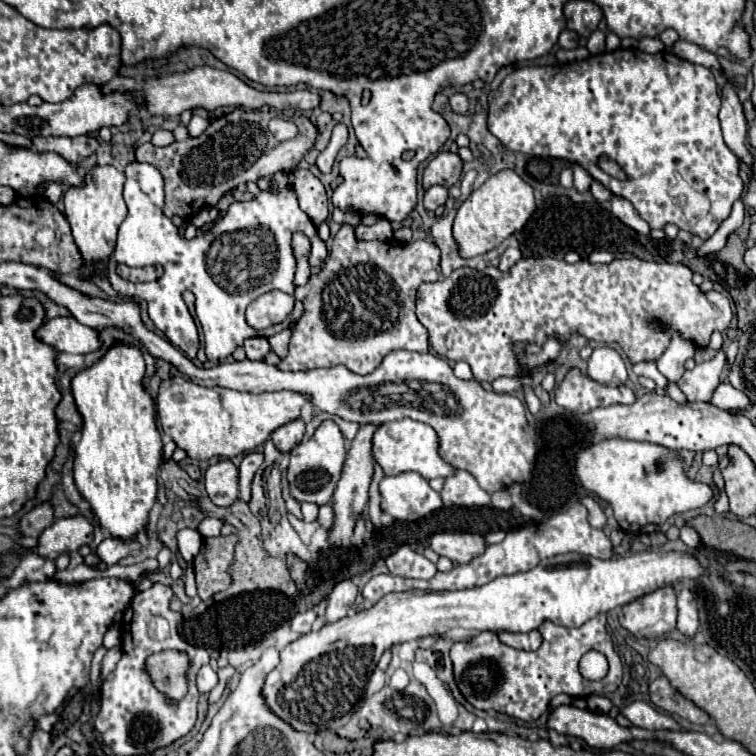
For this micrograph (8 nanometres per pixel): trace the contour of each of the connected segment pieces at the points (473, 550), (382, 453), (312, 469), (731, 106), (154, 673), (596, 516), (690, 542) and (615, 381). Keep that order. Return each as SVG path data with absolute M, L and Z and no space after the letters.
M442 532L432 536L430 548L438 556L450 558L454 564L468 564L474 556L482 556L486 550L486 540L484 536L470 532Z
M404 418L398 422L388 422L382 424L372 438L372 454L374 460L382 466L384 474L388 476L396 476L402 472L416 472L422 478L430 480L430 478L446 478L450 474L454 474L454 468L450 464L446 464L440 456L438 456L438 436L434 432L432 426L412 420L412 418Z
M324 420L308 440L302 440L298 446L290 450L290 466L286 470L290 494L298 502L316 502L318 506L330 502L334 488L340 480L344 460L346 460L346 440L332 420Z
M726 80L722 88L722 108L720 108L720 124L724 132L724 142L728 148L746 164L750 164L750 148L746 142L746 130L748 122L744 118L742 102L738 100L738 94L734 92L734 86L730 80Z
M162 652L162 654L152 654L146 658L146 672L150 672L150 680L154 680L154 686L170 700L182 700L186 696L186 670L188 670L188 658L184 652Z
M590 496L582 498L580 502L582 502L582 504L586 506L586 510L588 510L588 520L590 520L590 524L592 524L594 528L602 528L604 522L606 522L606 516L604 516L600 504L598 504L594 498L590 498Z
M682 526L682 528L680 528L680 540L682 540L688 548L698 548L698 546L700 546L700 538L698 538L698 534L694 532L694 528L690 528L690 526Z
M600 346L592 352L592 356L588 360L588 376L592 380L596 380L600 384L608 384L608 386L624 384L628 378L622 356L610 346Z

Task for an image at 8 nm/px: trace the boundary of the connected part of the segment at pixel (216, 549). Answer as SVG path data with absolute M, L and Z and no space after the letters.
M218 536L202 538L202 548L194 558L196 587L198 596L206 601L216 593L226 590L228 584L228 566L234 558L238 536Z

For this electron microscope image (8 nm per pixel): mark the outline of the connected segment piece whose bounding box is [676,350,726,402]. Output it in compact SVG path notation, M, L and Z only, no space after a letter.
M724 350L716 354L710 362L696 364L694 370L684 372L682 378L676 382L676 386L686 394L688 402L710 402L712 392L720 384L720 374L724 368Z

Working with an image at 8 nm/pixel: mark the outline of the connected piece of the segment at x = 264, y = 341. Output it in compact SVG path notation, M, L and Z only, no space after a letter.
M252 336L252 338L244 340L244 350L246 350L248 360L264 360L266 354L270 352L270 342L268 342L268 338Z

